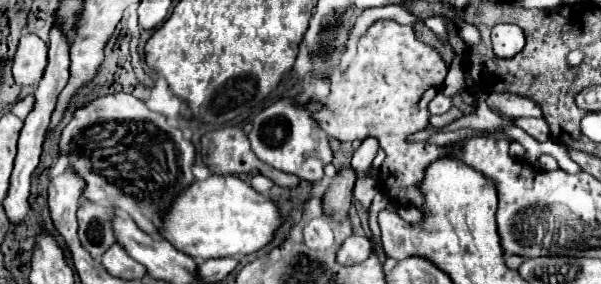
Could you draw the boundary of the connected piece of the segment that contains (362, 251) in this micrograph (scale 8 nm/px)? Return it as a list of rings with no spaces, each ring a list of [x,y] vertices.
[[[350,236],[338,250],[338,262],[342,264],[360,264],[372,254],[372,242],[366,236]]]

